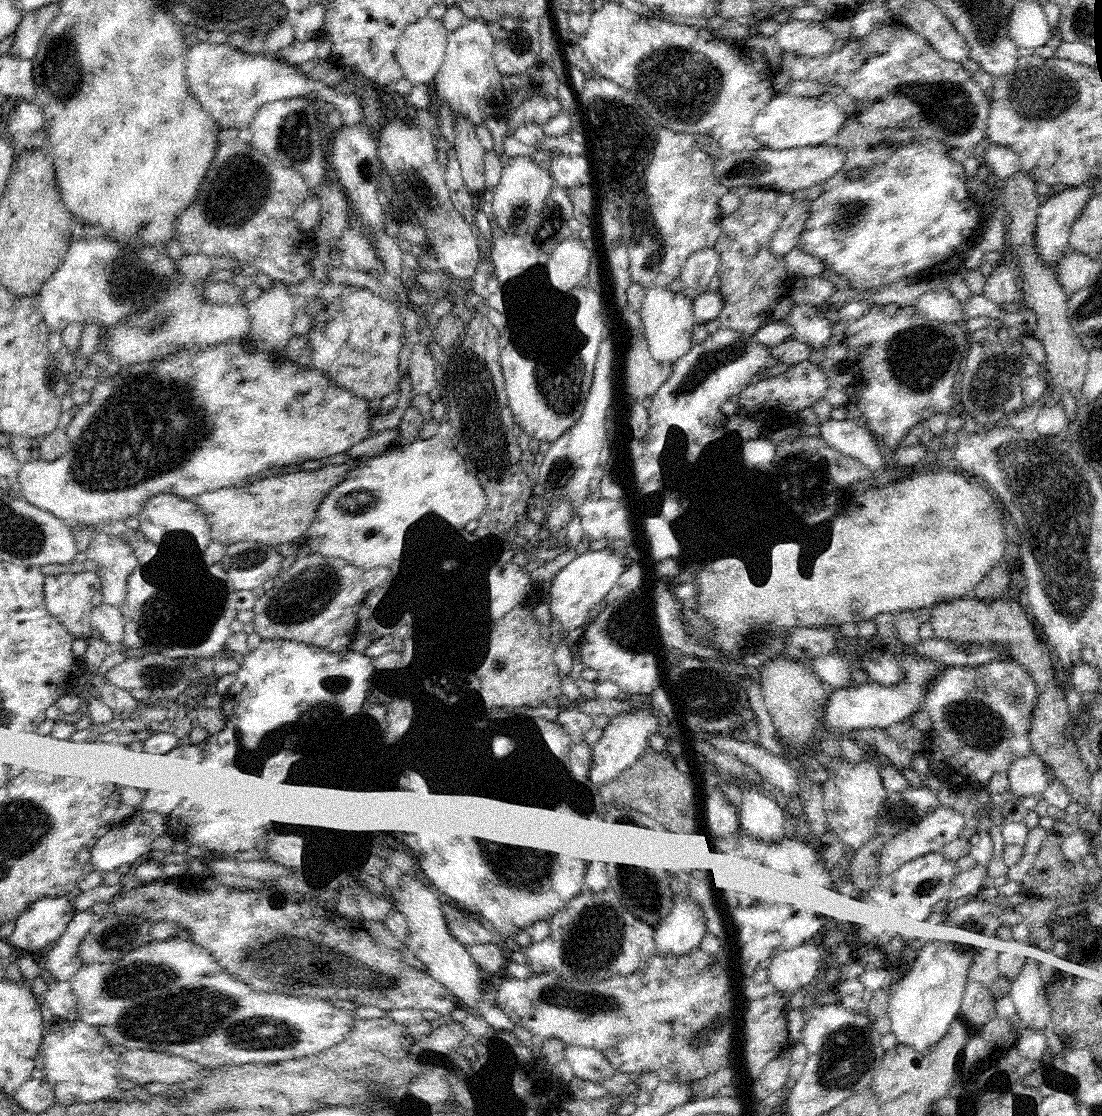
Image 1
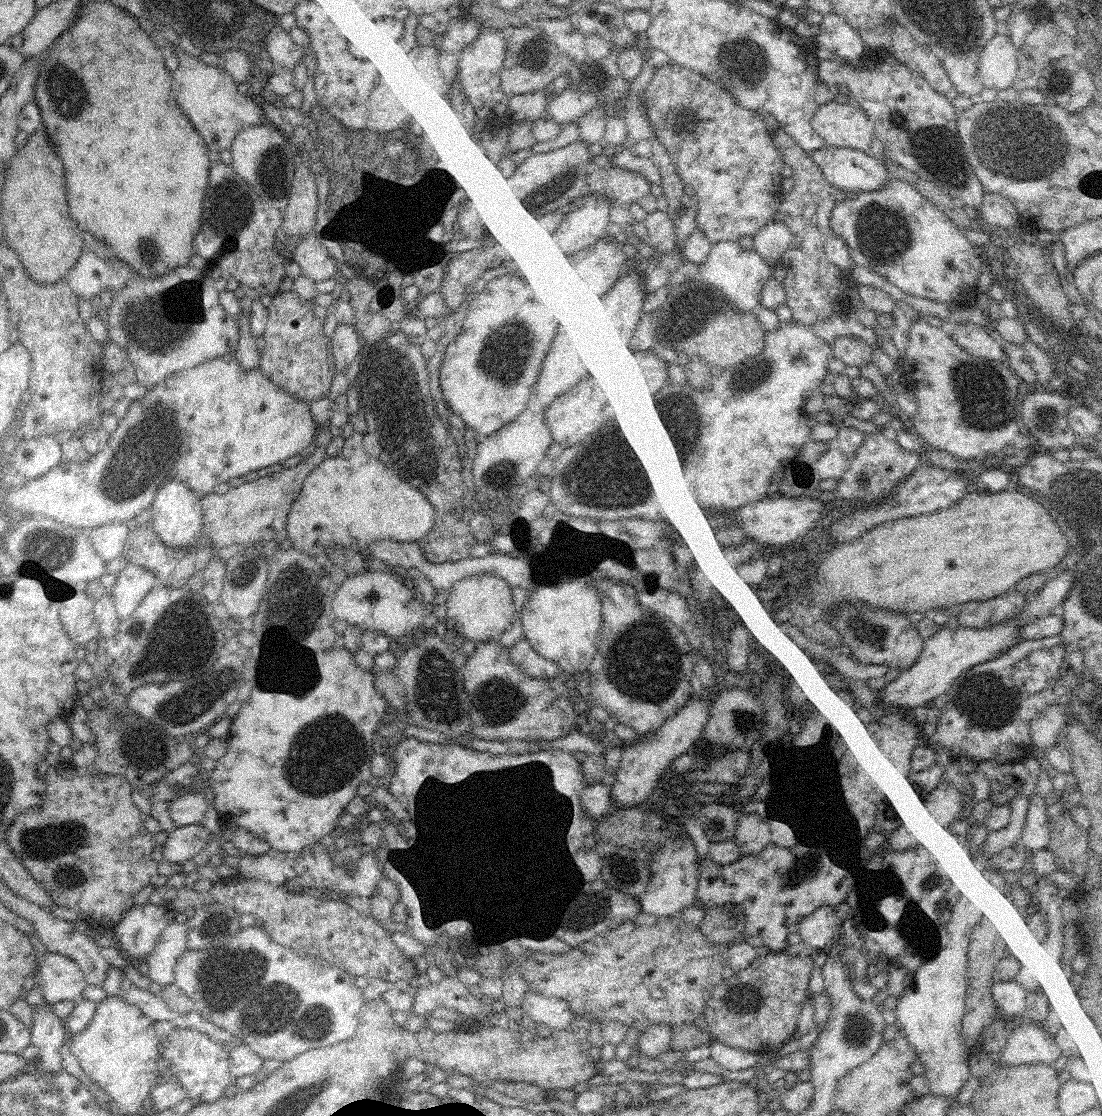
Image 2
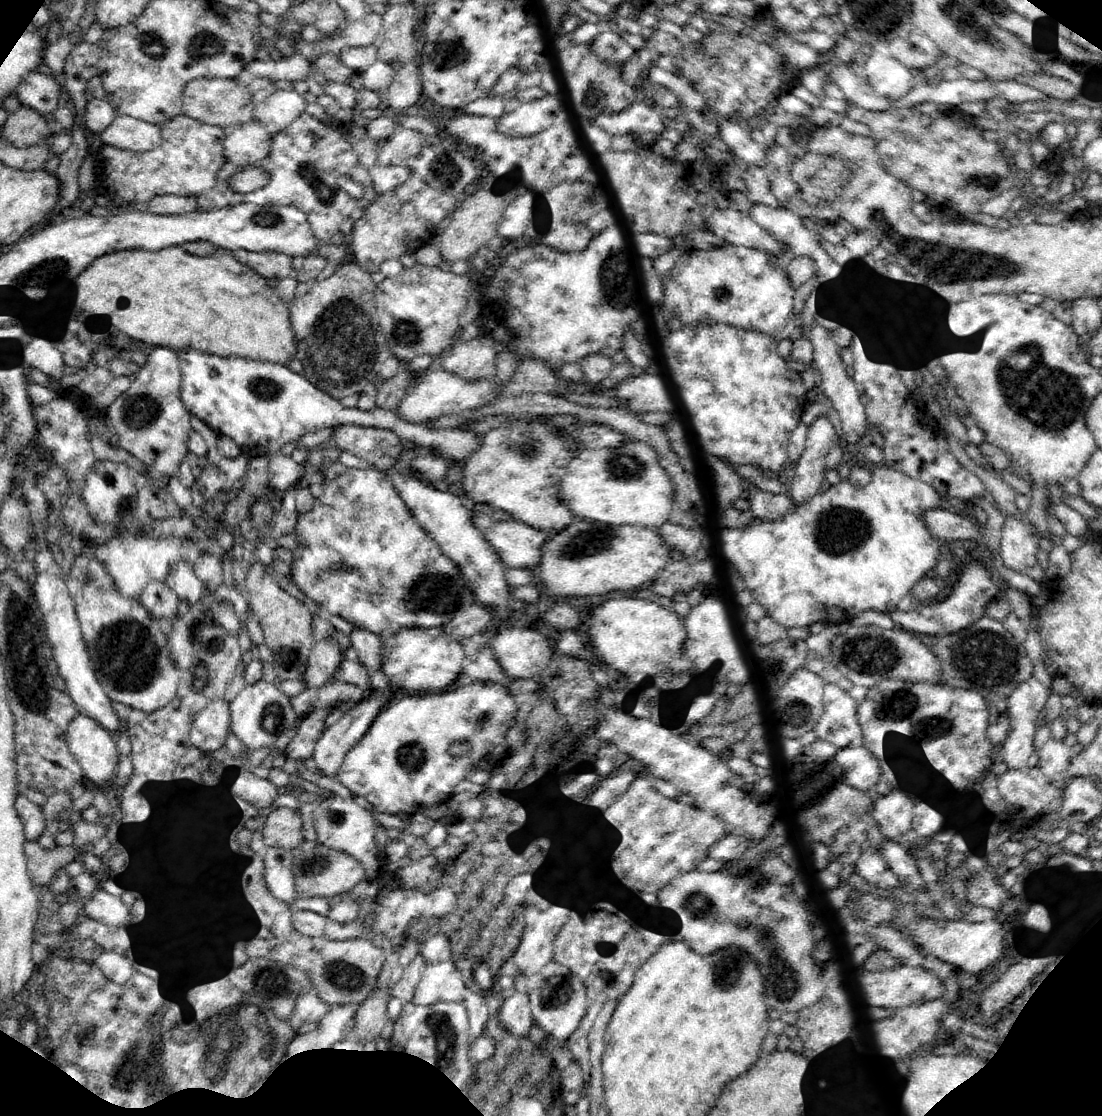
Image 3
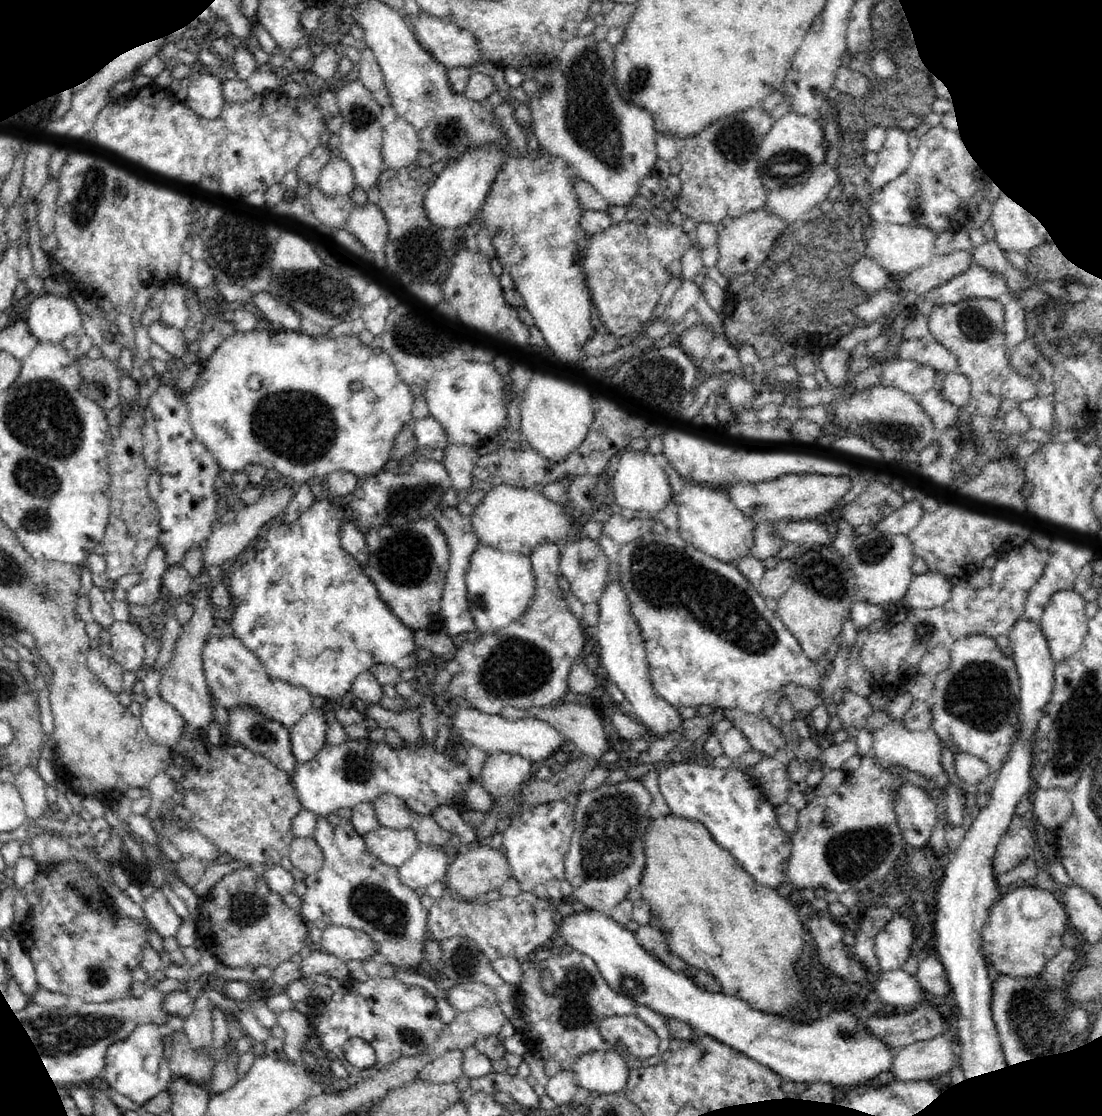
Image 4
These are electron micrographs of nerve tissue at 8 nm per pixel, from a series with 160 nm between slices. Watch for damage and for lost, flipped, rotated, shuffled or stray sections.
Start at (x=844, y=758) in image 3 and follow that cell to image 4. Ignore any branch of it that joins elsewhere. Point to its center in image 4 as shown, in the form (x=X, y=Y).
(x=366, y=222)

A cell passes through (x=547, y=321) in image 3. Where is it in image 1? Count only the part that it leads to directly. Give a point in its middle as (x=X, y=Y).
(x=684, y=929)

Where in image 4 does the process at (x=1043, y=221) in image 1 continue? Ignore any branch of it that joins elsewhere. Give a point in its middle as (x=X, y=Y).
(x=1083, y=913)

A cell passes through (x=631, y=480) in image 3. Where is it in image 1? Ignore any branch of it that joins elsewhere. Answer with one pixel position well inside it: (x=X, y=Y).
(x=580, y=584)

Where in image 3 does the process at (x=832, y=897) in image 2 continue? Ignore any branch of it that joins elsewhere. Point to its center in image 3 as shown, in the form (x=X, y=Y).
(x=566, y=148)

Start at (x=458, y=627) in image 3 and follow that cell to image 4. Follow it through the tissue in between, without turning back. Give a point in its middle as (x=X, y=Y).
(x=623, y=532)

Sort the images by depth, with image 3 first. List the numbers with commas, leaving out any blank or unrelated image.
3, 4, 2, 1

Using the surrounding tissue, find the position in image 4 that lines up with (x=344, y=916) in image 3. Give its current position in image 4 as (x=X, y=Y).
(x=929, y=371)

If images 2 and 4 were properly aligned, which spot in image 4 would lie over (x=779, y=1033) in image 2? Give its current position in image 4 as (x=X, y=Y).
(x=221, y=948)

